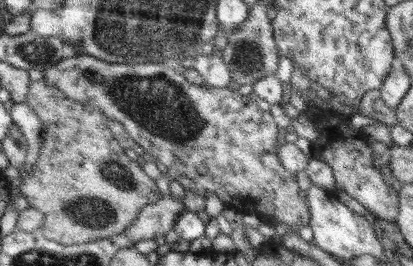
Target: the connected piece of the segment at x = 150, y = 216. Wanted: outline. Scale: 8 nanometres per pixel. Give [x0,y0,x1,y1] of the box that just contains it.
[123,196,184,243]

